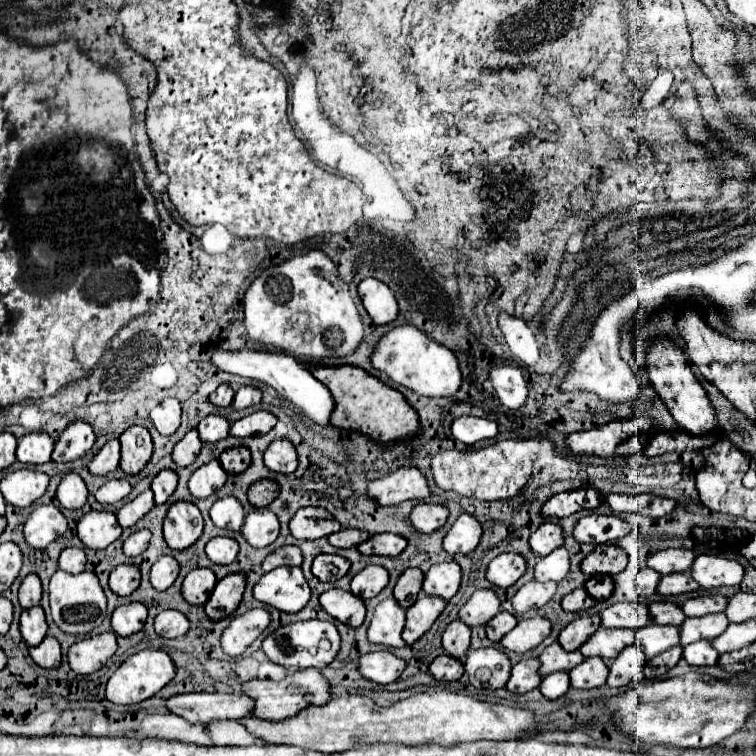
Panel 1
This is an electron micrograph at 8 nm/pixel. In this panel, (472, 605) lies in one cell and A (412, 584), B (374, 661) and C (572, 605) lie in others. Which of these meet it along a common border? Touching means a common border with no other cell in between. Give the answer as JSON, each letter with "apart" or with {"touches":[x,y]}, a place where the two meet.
{"A":"apart","B":"apart","C":"apart"}

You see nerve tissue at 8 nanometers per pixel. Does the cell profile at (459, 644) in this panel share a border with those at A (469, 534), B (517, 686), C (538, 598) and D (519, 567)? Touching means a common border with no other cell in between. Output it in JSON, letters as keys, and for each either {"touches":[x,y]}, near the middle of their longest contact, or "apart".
{"A":"apart","B":"apart","C":"apart","D":"apart"}

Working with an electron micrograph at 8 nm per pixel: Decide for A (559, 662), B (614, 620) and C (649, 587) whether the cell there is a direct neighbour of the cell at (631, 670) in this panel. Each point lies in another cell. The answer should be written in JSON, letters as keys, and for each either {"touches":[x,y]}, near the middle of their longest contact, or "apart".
{"A":"apart","B":"apart","C":"apart"}

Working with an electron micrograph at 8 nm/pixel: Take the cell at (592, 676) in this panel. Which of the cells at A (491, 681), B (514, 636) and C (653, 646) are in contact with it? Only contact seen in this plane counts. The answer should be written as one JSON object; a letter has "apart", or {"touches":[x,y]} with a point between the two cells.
{"A":"apart","B":"apart","C":"apart"}

